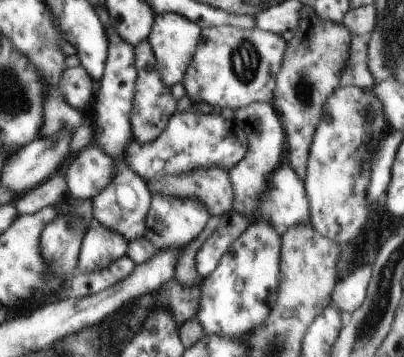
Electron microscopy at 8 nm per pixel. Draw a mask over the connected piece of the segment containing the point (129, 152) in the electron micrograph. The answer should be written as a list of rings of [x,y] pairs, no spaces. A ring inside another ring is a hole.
[[[192,108],[176,111],[164,131],[152,141],[140,144],[130,143],[125,149],[125,162],[150,185],[156,178],[176,175],[190,170],[218,166],[230,171],[248,151],[247,133],[242,125],[233,120],[225,120],[218,111],[202,113]]]

